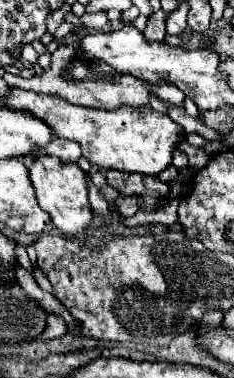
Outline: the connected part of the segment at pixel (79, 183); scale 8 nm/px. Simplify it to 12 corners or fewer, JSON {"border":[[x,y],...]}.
{"border":[[39,154],[29,180],[65,236],[93,226],[85,172]]}

